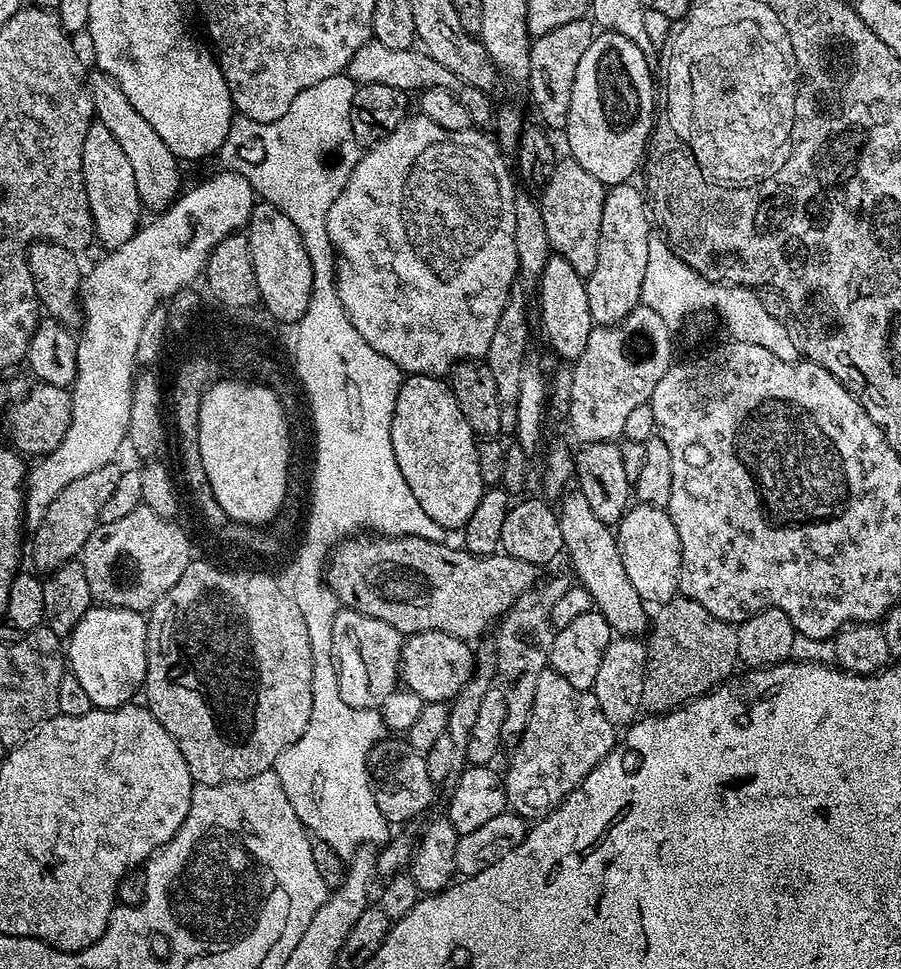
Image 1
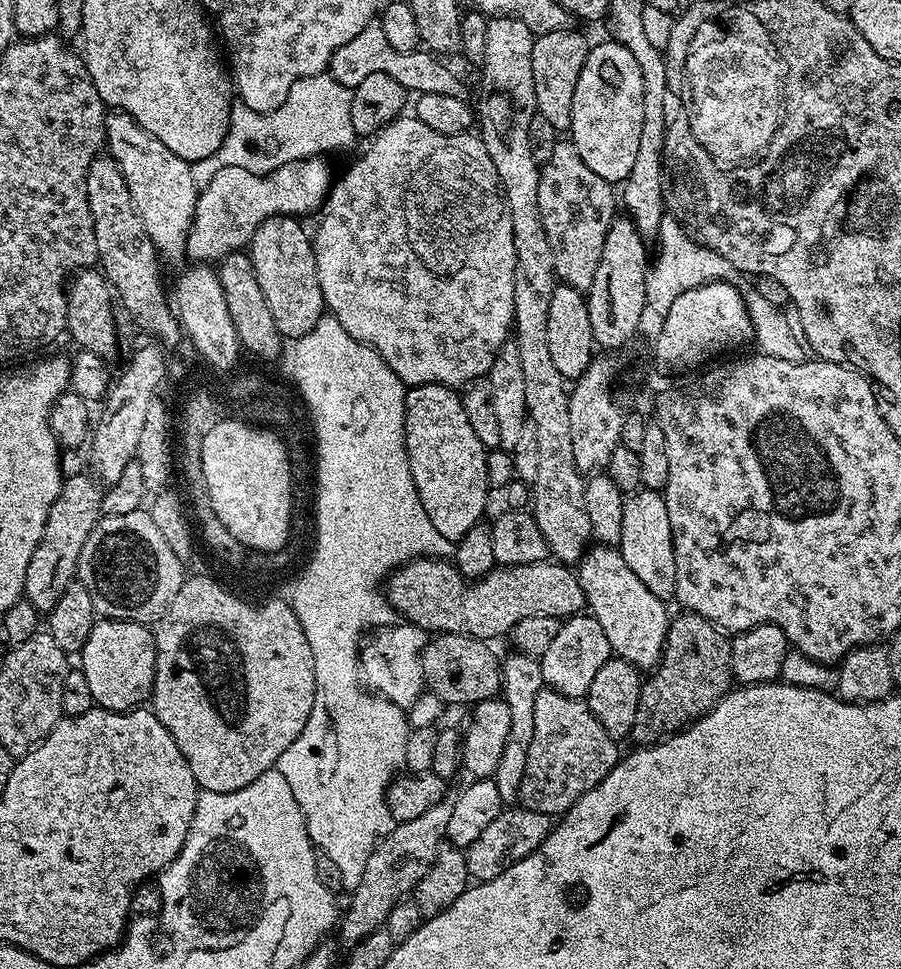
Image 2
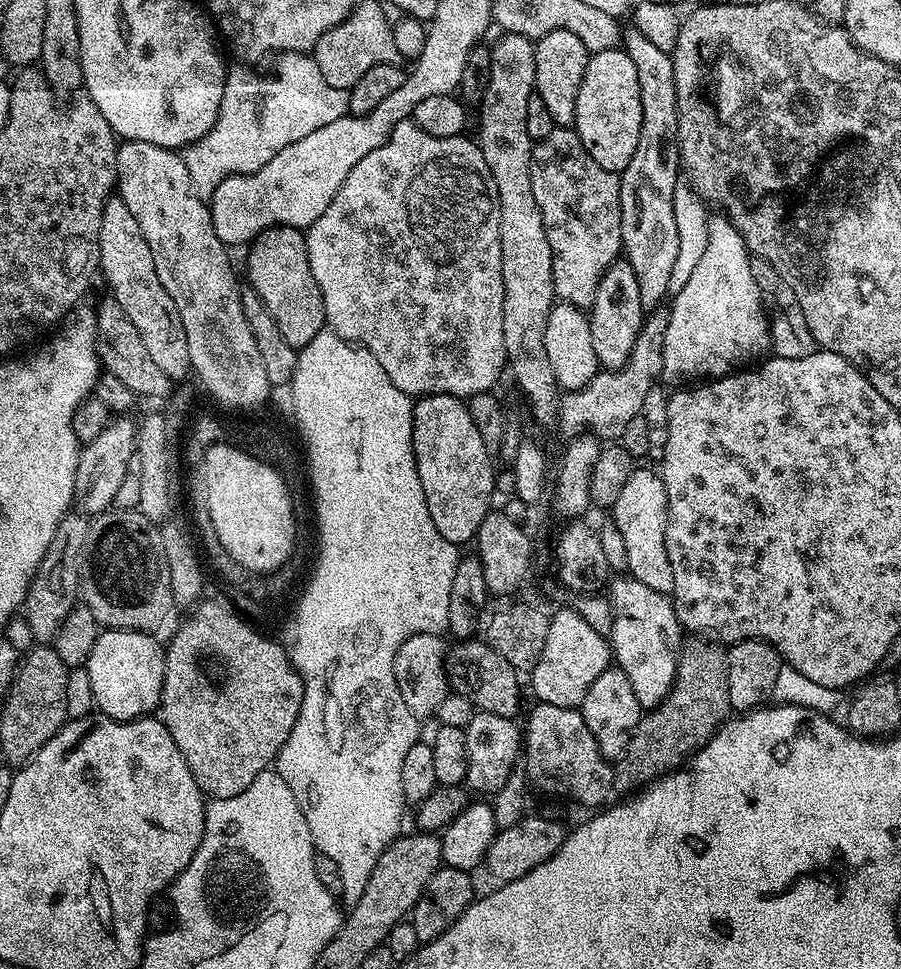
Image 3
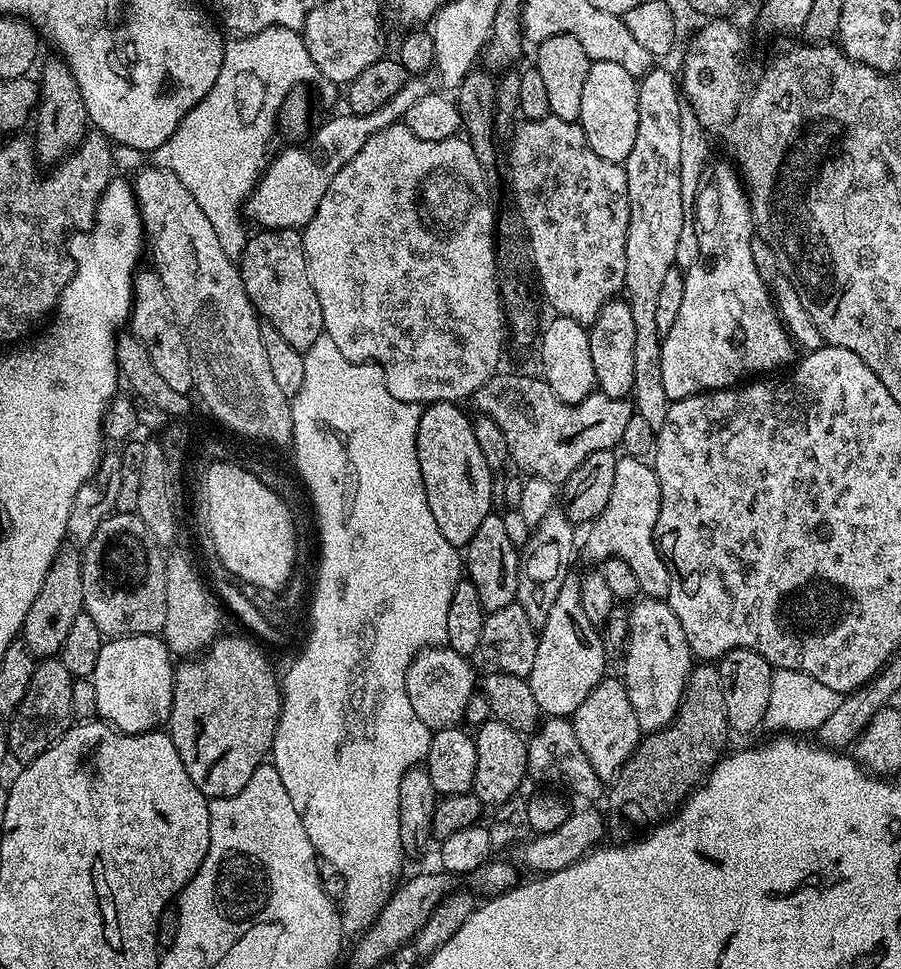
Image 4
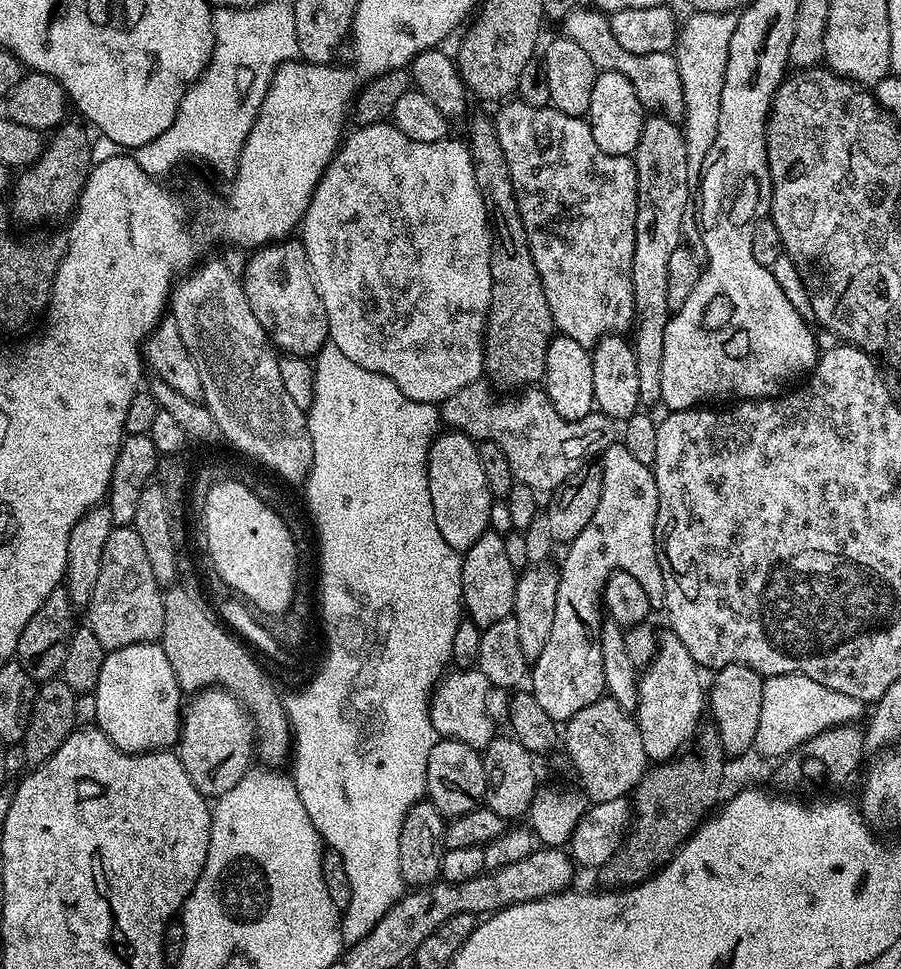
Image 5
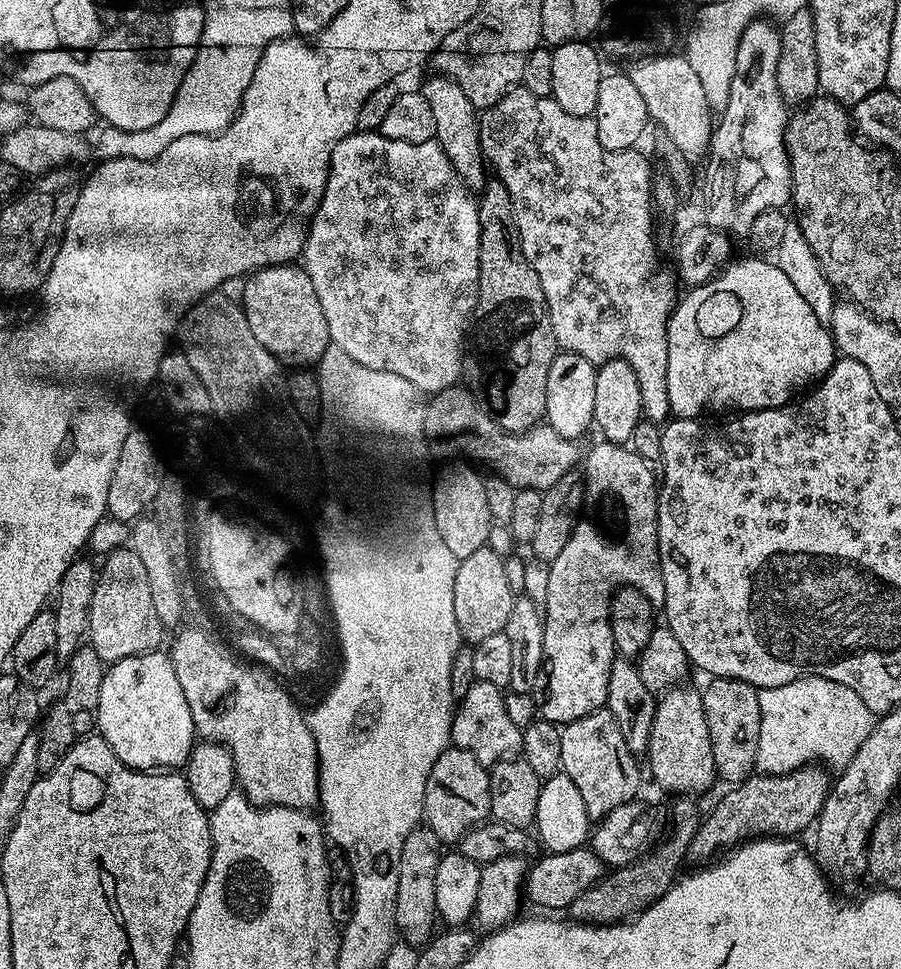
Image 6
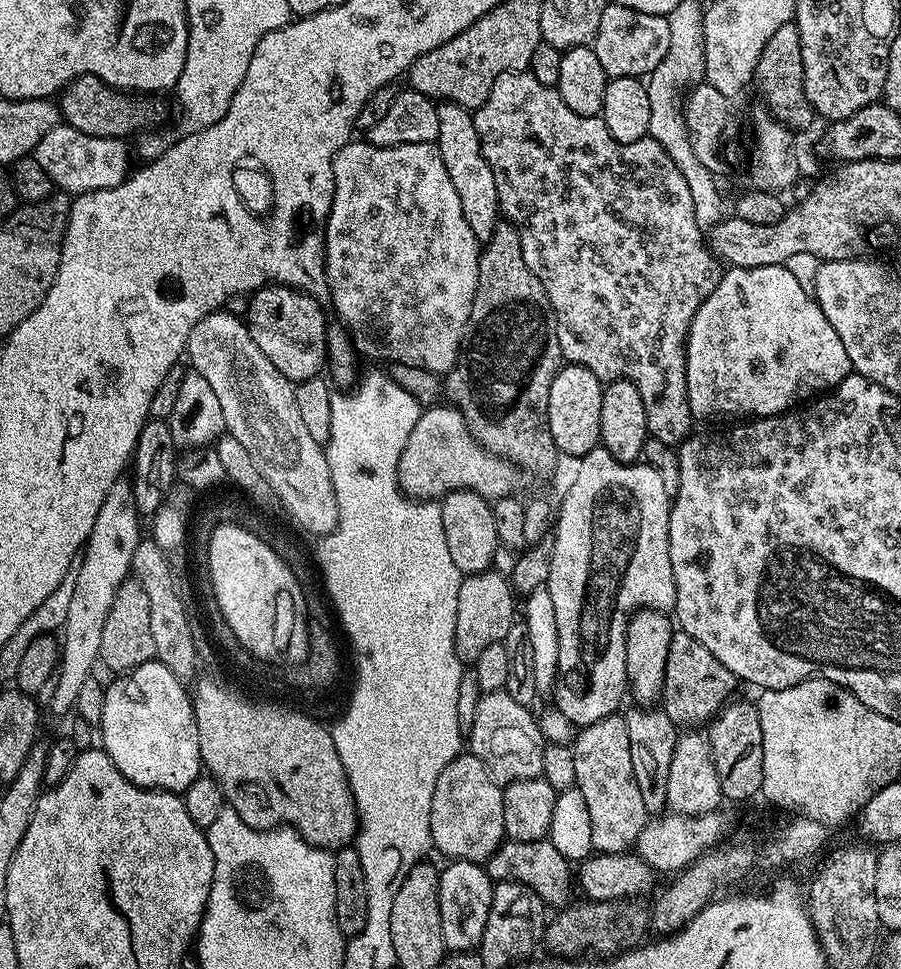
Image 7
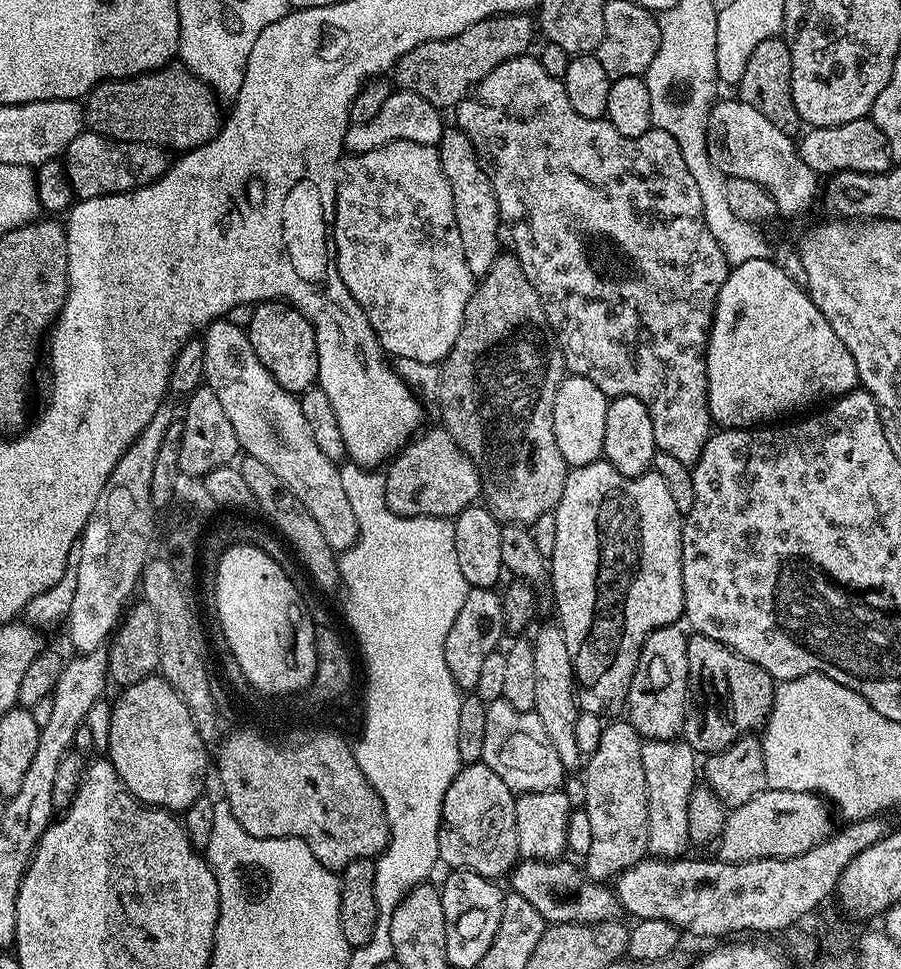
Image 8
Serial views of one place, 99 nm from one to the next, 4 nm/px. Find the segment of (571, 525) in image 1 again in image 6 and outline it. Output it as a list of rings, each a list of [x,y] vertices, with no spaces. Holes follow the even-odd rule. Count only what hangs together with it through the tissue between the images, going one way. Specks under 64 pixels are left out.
[[[688,686],[669,688],[659,697],[646,759],[652,776],[668,792],[692,798],[717,783],[714,750],[710,746],[710,726],[706,726],[704,698]]]

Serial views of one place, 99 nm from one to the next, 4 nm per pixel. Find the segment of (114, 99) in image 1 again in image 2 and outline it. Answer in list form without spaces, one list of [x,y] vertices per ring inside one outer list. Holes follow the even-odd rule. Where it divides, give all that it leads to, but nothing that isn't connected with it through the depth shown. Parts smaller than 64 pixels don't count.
[[[119,110],[109,111],[104,117],[104,143],[107,155],[111,156],[118,170],[122,170],[122,178],[126,178],[126,186],[130,189],[130,202],[134,202],[134,210],[138,218],[142,218],[142,226],[152,240],[157,253],[164,257],[174,255],[179,248],[181,251],[188,239],[198,195],[198,189],[192,177],[192,164],[178,158],[178,154],[162,146],[162,142],[158,142],[154,134],[142,130],[142,126],[138,126],[133,116]]]

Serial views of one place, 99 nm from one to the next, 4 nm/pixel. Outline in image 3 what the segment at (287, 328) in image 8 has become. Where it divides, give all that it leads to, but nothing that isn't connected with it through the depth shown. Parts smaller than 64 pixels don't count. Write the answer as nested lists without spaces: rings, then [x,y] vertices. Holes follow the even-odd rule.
[[[278,224],[258,233],[247,252],[247,283],[256,291],[258,298],[262,298],[266,310],[270,310],[270,318],[278,322],[278,334],[282,334],[282,338],[297,350],[314,342],[317,334],[325,331],[326,321],[322,294],[310,270],[305,233],[299,228]]]

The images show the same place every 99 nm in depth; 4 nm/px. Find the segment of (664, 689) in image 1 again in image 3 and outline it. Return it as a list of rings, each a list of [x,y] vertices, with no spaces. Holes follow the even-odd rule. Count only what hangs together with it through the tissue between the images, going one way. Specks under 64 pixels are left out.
[[[708,638],[688,639],[683,641],[680,650],[672,689],[657,708],[641,715],[623,757],[615,761],[614,788],[617,793],[635,793],[653,780],[681,767],[729,719],[730,690],[725,649]]]

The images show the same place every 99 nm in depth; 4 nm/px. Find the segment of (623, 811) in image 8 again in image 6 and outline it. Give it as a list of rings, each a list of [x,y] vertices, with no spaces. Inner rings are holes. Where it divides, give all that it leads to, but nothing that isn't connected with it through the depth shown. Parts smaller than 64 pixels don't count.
[[[607,710],[592,712],[586,718],[563,725],[560,733],[562,734],[562,772],[578,786],[592,822],[599,822],[618,806],[632,804],[635,801],[636,791],[640,788],[640,768],[636,765],[637,757],[626,744],[626,738],[622,738],[622,730],[618,727],[618,722],[614,722],[614,714],[610,714]]]

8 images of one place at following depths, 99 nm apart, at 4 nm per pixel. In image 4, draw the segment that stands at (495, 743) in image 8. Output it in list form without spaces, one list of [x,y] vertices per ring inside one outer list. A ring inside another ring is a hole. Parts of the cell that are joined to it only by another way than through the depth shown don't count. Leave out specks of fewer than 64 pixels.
[[[447,646],[423,648],[410,662],[406,670],[406,694],[410,694],[410,706],[414,706],[414,714],[422,718],[427,728],[450,728],[465,719],[467,704],[478,688],[478,676],[476,680],[472,663],[469,657]]]

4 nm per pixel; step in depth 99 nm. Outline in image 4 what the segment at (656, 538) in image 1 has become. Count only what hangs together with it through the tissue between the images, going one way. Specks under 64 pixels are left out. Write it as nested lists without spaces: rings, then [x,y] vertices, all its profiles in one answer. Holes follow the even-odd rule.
[[[621,455],[614,466],[614,491],[610,494],[610,502],[606,502],[606,510],[602,510],[602,514],[597,520],[592,521],[587,529],[587,532],[589,531],[588,541],[584,544],[589,558],[597,560],[597,562],[607,560],[609,556],[617,556],[630,562],[640,583],[640,591],[648,598],[667,597],[670,590],[670,570],[661,558],[659,548],[656,547],[656,523],[658,522],[659,509],[660,487],[655,467],[647,459]]]

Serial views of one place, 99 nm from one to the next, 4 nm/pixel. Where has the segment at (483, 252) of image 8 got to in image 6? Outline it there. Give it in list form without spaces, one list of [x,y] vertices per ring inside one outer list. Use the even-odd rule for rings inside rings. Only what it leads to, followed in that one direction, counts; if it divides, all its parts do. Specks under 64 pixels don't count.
[[[439,74],[432,77],[422,85],[425,98],[430,102],[430,111],[434,113],[436,123],[436,143],[442,146],[446,158],[450,158],[450,164],[454,166],[456,173],[462,178],[468,191],[479,194],[486,183],[484,168],[486,172],[486,161],[484,151],[480,145],[480,116],[478,110],[466,98],[462,86],[450,78]]]

